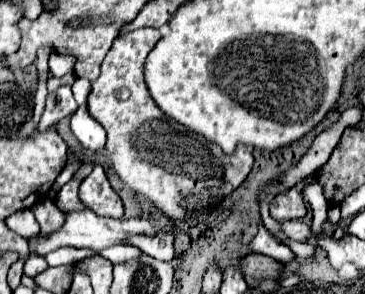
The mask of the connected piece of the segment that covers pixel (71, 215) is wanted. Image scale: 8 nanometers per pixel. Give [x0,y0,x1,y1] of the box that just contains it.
[29,209,157,255]

